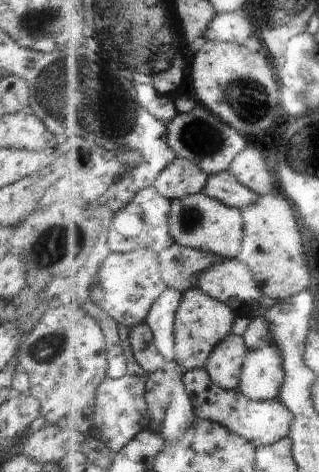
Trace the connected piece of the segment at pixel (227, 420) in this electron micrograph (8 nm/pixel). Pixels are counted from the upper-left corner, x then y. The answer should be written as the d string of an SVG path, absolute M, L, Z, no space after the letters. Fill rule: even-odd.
M206 368L188 370L184 382L193 398L193 406L195 406L195 414L198 418L229 427L229 430L248 438L249 442L253 442L258 448L275 445L292 433L296 415L280 397L267 401L255 401L243 394L241 390L225 390L212 379Z

